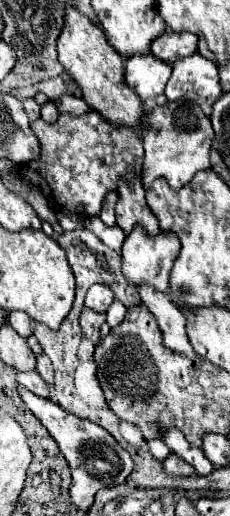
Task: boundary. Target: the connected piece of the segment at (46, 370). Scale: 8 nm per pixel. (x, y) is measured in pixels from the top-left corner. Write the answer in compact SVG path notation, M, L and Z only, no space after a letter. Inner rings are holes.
M38 355L36 357L36 373L40 373L40 377L46 381L46 383L52 383L54 379L54 373L52 373L52 363L46 355Z

